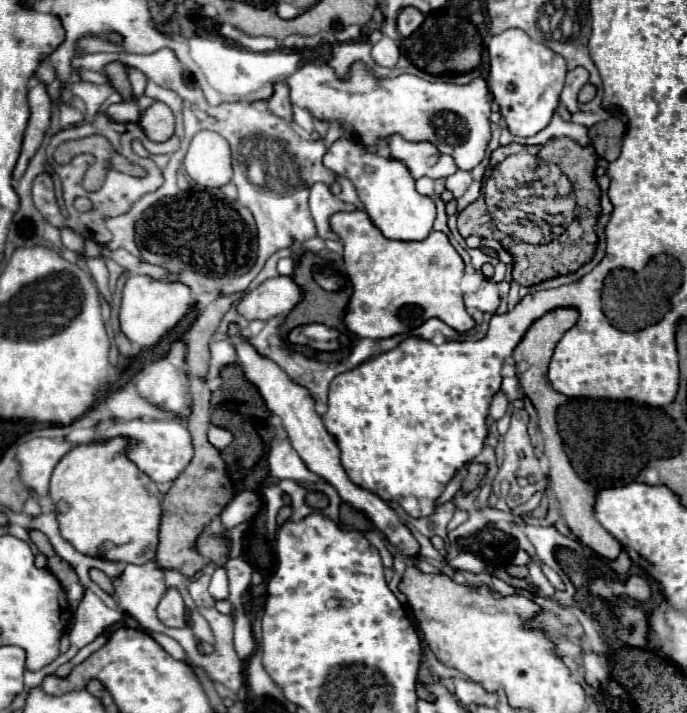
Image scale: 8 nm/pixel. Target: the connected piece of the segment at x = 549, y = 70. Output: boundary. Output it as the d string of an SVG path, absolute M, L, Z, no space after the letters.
M508 28L502 34L492 36L488 44L490 52L490 74L488 86L494 100L500 106L500 114L506 118L508 128L516 136L532 136L548 126L558 102L566 78L566 60L544 46L542 42L532 40L520 28Z

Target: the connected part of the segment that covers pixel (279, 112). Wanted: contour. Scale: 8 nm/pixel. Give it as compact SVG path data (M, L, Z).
M282 82L274 84L274 94L266 100L266 106L272 114L284 118L284 120L292 120L292 102L288 98L288 88Z

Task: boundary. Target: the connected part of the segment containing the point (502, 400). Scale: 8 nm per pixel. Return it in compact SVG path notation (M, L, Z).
M498 392L498 394L494 396L492 404L490 404L490 418L492 418L494 422L496 422L496 420L500 420L500 418L506 414L506 406L508 406L506 396L504 396L502 392Z

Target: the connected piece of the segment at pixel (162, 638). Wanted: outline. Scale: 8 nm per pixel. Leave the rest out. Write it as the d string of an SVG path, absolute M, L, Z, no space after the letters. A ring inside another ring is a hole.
M148 632L172 658L176 658L176 660L188 660L188 656L186 656L186 652L184 652L184 648L176 642L176 640L172 640L170 636L166 636L166 634L158 634L158 632Z

